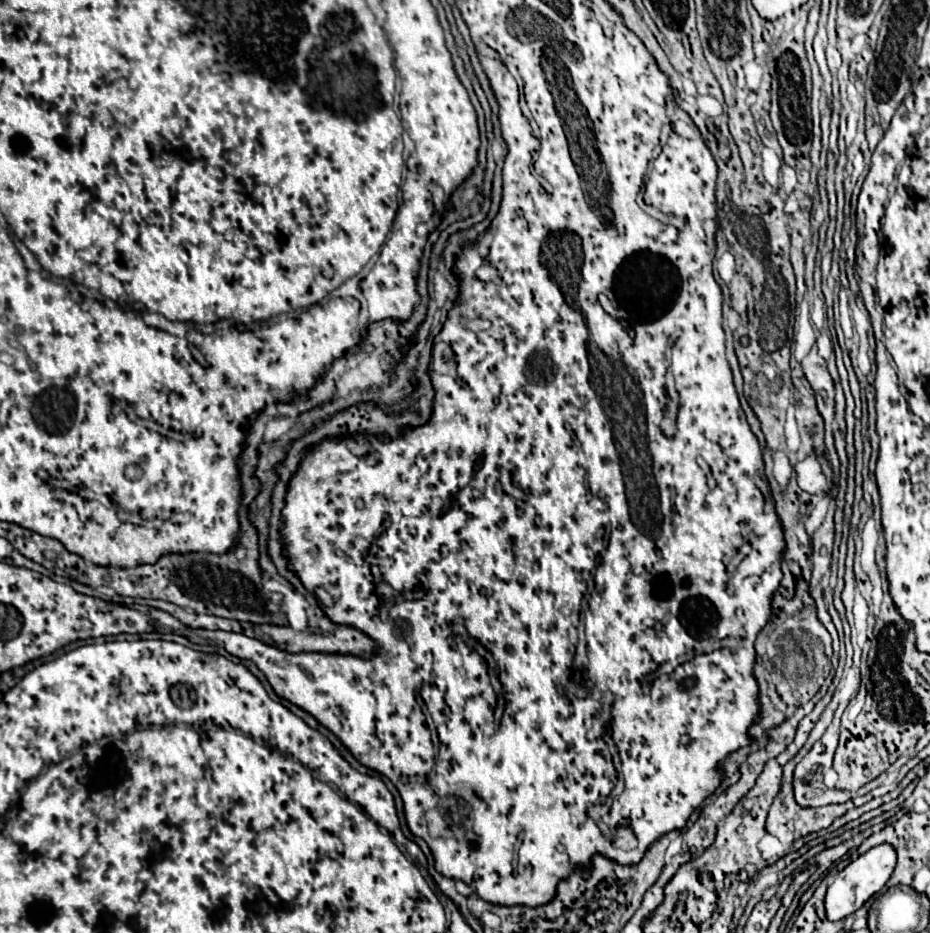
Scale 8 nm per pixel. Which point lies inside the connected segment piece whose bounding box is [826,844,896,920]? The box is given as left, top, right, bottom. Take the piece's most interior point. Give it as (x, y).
(867, 875)

